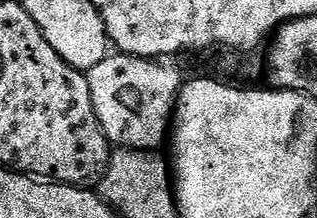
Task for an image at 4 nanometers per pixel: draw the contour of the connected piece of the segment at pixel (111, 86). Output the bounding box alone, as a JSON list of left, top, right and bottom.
[87,54,182,151]

